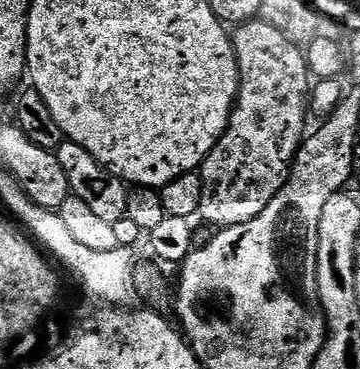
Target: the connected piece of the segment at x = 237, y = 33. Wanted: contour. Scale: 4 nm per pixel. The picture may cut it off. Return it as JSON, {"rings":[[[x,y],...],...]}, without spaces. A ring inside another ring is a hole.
{"rings":[[[261,17],[235,26],[232,38],[240,73],[238,99],[230,114],[230,123],[200,168],[204,197],[200,197],[198,215],[204,222],[211,223],[214,229],[244,225],[252,221],[252,217],[260,217],[260,213],[268,209],[268,201],[272,201],[272,197],[280,193],[286,178],[290,176],[290,168],[294,165],[298,148],[308,131],[306,119],[308,120],[312,76],[306,65],[303,48]]]}

